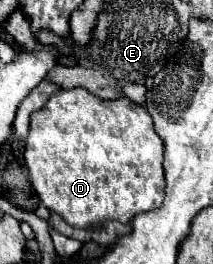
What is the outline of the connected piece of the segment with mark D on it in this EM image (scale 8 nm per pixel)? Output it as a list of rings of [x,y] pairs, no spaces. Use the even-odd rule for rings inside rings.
[[[72,88],[72,90],[58,90],[56,94],[50,96],[50,102],[46,102],[46,106],[40,110],[40,114],[34,114],[32,124],[30,124],[30,134],[26,138],[26,150],[24,150],[24,160],[30,172],[30,182],[32,188],[36,190],[38,198],[42,200],[42,204],[60,214],[70,226],[74,228],[82,228],[82,230],[90,230],[90,232],[98,232],[106,220],[118,220],[122,224],[128,224],[136,214],[146,212],[146,210],[154,210],[156,206],[162,204],[162,192],[164,192],[164,170],[162,170],[162,140],[158,138],[158,134],[154,132],[154,124],[150,114],[144,110],[144,106],[138,106],[134,102],[130,102],[128,98],[118,98],[118,100],[102,100],[94,94],[90,94],[84,88]]]

